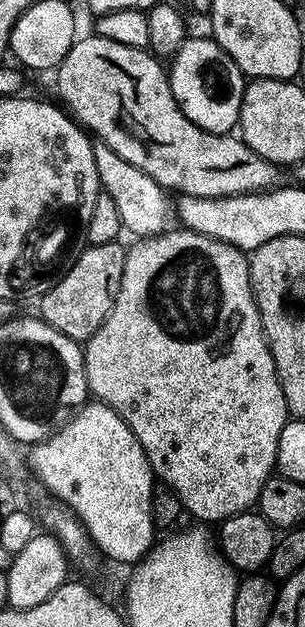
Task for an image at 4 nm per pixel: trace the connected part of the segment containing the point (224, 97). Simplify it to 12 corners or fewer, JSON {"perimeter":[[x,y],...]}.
{"perimeter":[[186,38],[167,71],[179,110],[220,136],[247,77],[216,40]]}

